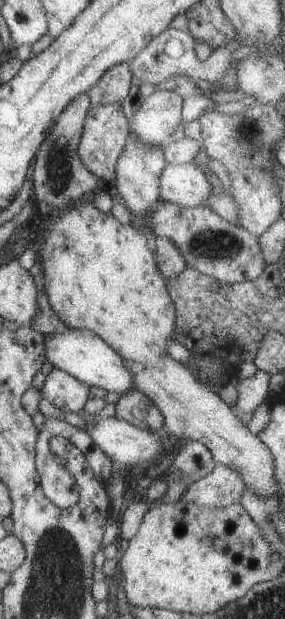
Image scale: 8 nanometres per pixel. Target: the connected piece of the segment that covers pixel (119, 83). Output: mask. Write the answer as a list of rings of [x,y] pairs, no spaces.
[[[118,63],[105,70],[87,90],[91,106],[122,101],[130,88],[132,77],[127,63]]]

